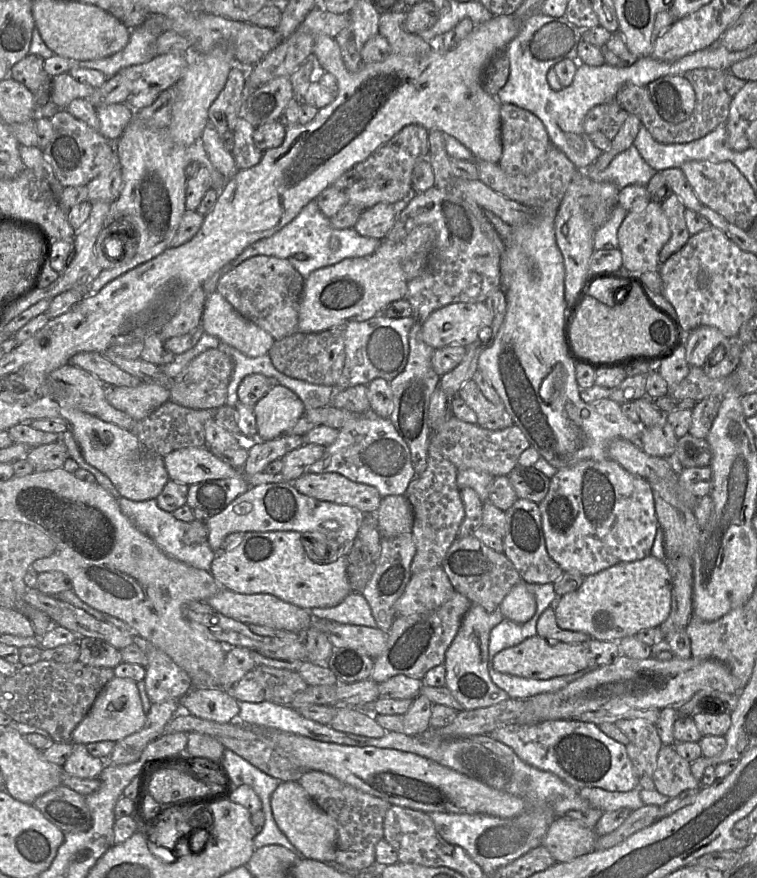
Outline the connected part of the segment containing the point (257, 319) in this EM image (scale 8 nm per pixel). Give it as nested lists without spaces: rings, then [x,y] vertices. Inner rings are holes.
[[[258,255],[250,257],[223,275],[216,287],[243,317],[268,332],[275,340],[297,332],[298,312],[305,278],[288,259]]]

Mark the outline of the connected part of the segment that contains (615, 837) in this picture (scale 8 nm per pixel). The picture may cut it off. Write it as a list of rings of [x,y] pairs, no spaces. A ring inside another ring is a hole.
[[[644,804],[639,809],[632,811],[617,829],[604,836],[600,836],[595,844],[594,850],[606,850],[612,848],[634,833],[653,824],[660,818],[660,806]]]

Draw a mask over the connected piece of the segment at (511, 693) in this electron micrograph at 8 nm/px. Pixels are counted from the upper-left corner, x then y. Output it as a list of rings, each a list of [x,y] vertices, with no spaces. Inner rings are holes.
[[[488,661],[488,671],[493,683],[503,689],[511,699],[519,700],[525,700],[537,694],[561,690],[569,683],[581,678],[594,668],[596,668],[596,666],[591,664],[589,667],[580,670],[582,672],[578,671],[579,673],[576,672],[577,674],[574,675],[568,674],[539,680],[498,672],[490,665],[490,661]]]

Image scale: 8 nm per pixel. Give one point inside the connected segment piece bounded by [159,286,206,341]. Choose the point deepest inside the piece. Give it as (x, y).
(189, 316)

